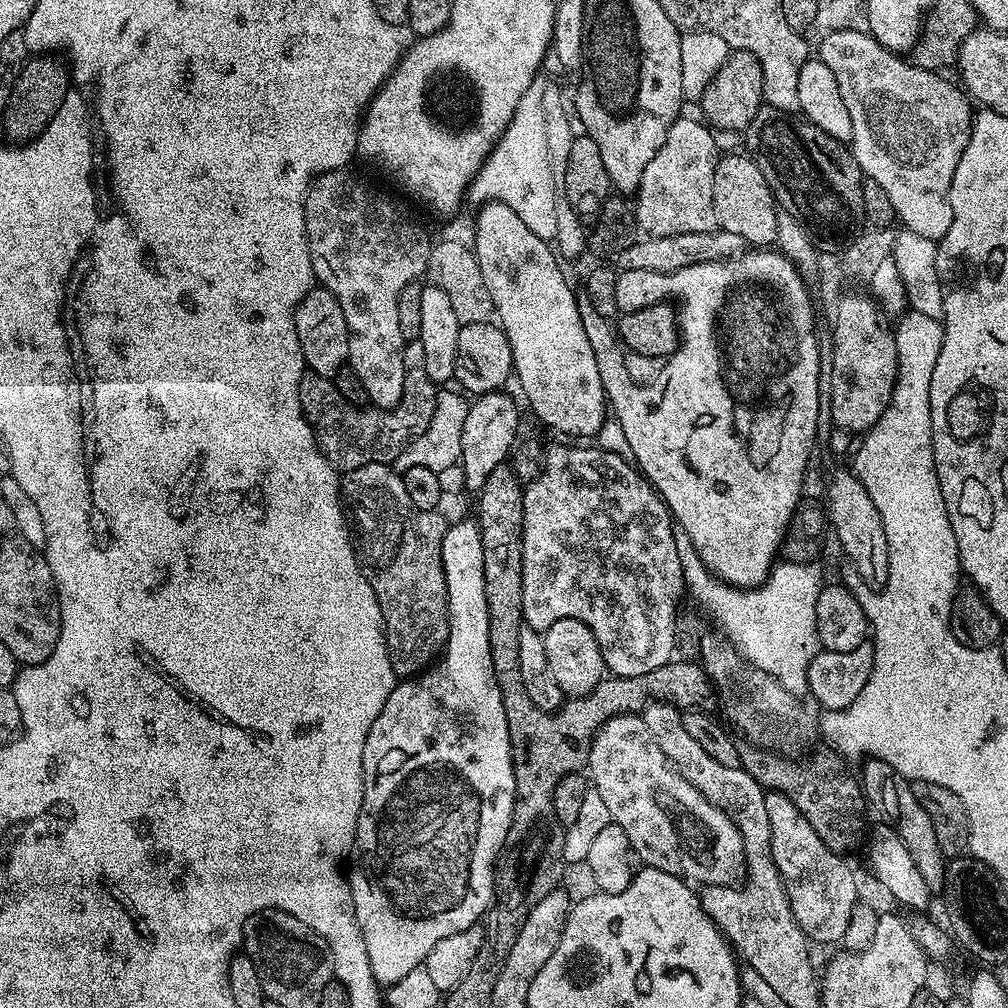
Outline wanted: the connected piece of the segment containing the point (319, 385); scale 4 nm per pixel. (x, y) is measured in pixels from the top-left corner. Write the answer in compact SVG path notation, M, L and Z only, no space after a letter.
M419 340L407 341L404 345L404 393L400 403L391 410L368 410L372 412L359 412L338 389L332 385L333 381L326 376L319 376L318 373L305 371L300 383L300 405L308 423L312 425L313 432L316 433L316 442L320 446L320 451L324 453L326 459L337 468L354 469L367 464L392 464L396 455L405 448L407 444L417 440L430 426L430 418L434 418L434 406L438 395L437 385L426 374L424 363L422 362L422 350Z

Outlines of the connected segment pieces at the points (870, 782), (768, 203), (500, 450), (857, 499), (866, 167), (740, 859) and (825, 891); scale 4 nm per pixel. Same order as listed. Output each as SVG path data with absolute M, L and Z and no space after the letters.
M875 758L863 761L862 791L869 801L877 800L884 811L883 819L892 825L892 829L906 842L906 850L910 850L910 858L918 866L922 878L926 878L929 893L943 889L946 884L946 857L938 842L938 830L934 830L934 822L930 822L930 814L926 814L926 806L922 806L918 792L915 792L913 781L909 780L890 762L882 762Z
M721 155L716 162L714 170L714 210L716 211L717 225L723 231L730 234L738 234L745 245L748 246L772 246L776 243L777 219L775 214L778 209L775 196L772 194L772 187L766 182L762 170L752 161L751 155L724 156Z
M504 390L488 392L471 401L466 423L462 426L462 450L458 461L466 474L465 489L480 489L486 482L490 470L494 470L509 459L512 445L518 439L516 431L520 428L520 412L506 393Z
M855 471L836 472L828 480L827 507L830 509L830 528L836 531L836 540L848 555L856 572L865 580L865 585L880 586L888 578L888 543L886 530L878 510L873 506L868 491L862 486Z
M844 29L841 32L831 33L824 40L819 41L818 48L820 48L819 63L825 64L830 70L830 74L834 74L834 78L838 82L838 90L842 94L842 102L846 106L846 110L850 110L850 122L852 123L850 151L858 162L861 172L864 173L867 179L878 182L878 186L882 186L882 190L886 190L886 194L890 197L890 202L896 211L897 221L907 231L914 234L922 234L922 238L930 238L938 242L944 237L946 230L950 230L952 207L950 206L948 195L950 194L952 179L954 178L954 170L958 166L958 158L962 158L962 150L966 150L968 134L972 130L972 121L974 119L973 101L966 95L963 87L957 86L955 83L952 85L950 81L943 80L943 75L940 72L928 72L925 68L919 68L918 65L901 58L897 53L880 45L875 37L867 31Z
M643 715L612 716L596 732L592 747L588 749L587 775L591 787L606 801L612 823L622 826L628 847L637 857L644 859L649 868L657 868L679 876L689 885L736 886L745 879L744 843L738 826L721 808L716 808L694 785L662 754L662 746L654 742L654 734L646 730Z
M765 791L766 814L770 814L772 857L780 871L780 881L790 902L790 910L809 941L832 944L843 941L850 914L858 903L856 876L839 852L831 852L814 834L814 826L806 822L802 810L781 792Z

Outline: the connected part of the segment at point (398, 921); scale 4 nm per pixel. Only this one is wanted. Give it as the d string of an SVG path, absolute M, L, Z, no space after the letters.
M475 519L460 520L457 524L449 523L445 527L440 543L440 561L444 567L448 599L448 640L444 644L442 655L437 659L441 660L423 669L415 678L404 678L397 683L390 698L386 698L386 706L382 706L382 714L374 718L370 734L366 734L366 746L362 754L364 797L356 827L354 855L346 876L346 888L354 898L354 914L358 918L360 933L366 942L366 954L370 954L370 970L374 970L374 978L382 986L398 982L400 978L410 974L410 970L421 967L430 950L434 950L434 946L438 946L442 938L450 938L450 934L458 934L458 930L466 930L485 919L488 909L494 903L496 861L500 859L500 853L508 839L516 801L516 779L512 765L510 730L506 722L506 706L502 706L502 690L498 690L498 682L494 678L494 662L490 658L490 622L486 606L486 582L482 570L482 538L480 525Z

